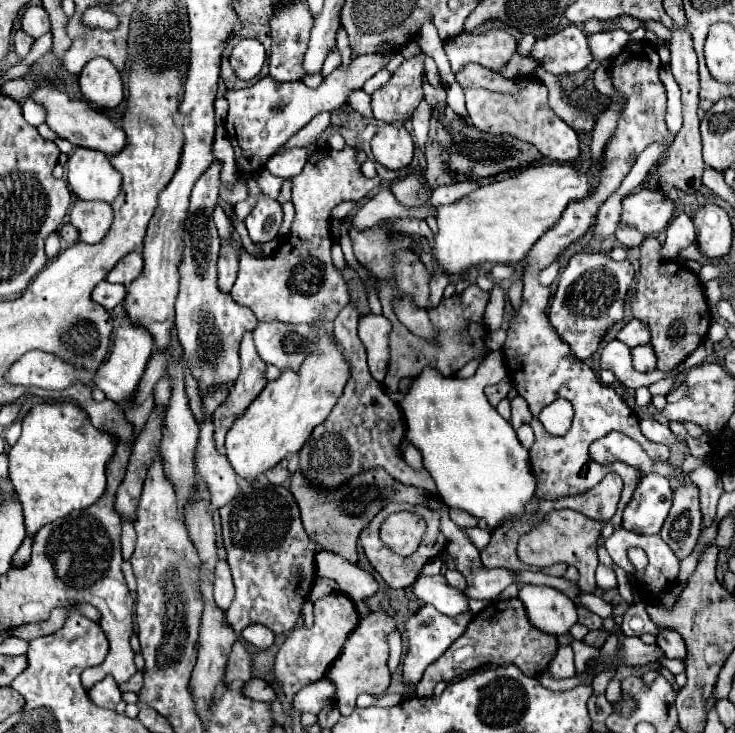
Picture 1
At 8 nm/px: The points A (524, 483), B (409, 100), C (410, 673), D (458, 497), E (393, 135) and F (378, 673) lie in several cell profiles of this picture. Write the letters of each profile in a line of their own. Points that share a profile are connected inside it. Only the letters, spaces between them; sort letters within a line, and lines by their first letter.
A D
B
C
E
F

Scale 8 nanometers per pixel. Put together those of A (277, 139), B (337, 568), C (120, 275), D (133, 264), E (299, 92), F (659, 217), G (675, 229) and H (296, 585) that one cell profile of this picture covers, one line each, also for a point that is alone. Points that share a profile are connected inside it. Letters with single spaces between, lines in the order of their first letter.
A E
B
C D
F
G
H

